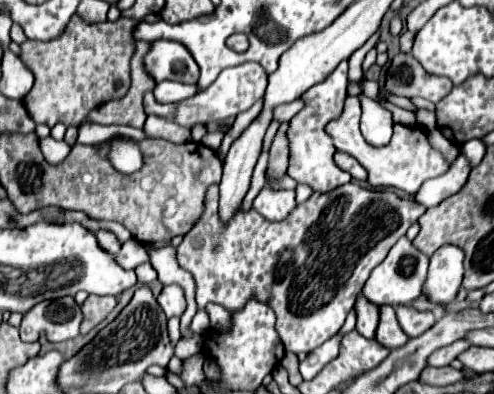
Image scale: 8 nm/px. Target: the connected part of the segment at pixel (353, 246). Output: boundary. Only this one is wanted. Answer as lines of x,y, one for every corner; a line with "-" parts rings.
344,184
326,194
314,192
310,200
298,204
298,208
282,222
270,222
254,212
254,208
246,212
238,208
238,212
234,212
234,216
222,224
218,216
218,196
218,186
210,186
206,192
206,210
202,218
178,246
178,264
196,280
198,310
204,310
206,304
216,302
228,312
238,312
248,300
264,302
276,312
276,332
280,334
284,348
294,354
308,354
338,334
370,272
386,258
398,238
406,236
408,228
426,212
422,204
414,200
402,200
394,192
366,190
356,184

